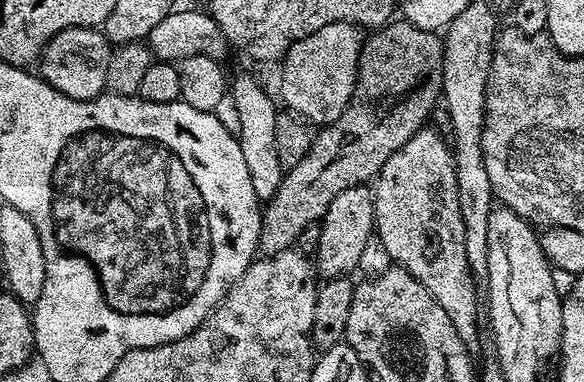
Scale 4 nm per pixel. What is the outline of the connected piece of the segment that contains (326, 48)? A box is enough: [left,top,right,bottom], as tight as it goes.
[281,23,363,124]

